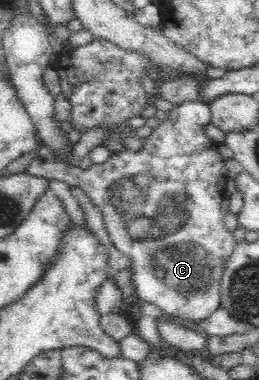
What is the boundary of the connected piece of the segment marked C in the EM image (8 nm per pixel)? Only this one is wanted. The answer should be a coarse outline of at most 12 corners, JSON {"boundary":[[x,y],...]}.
{"boundary":[[210,108],[87,169],[27,174],[83,189],[138,300],[200,320],[235,250]]}

